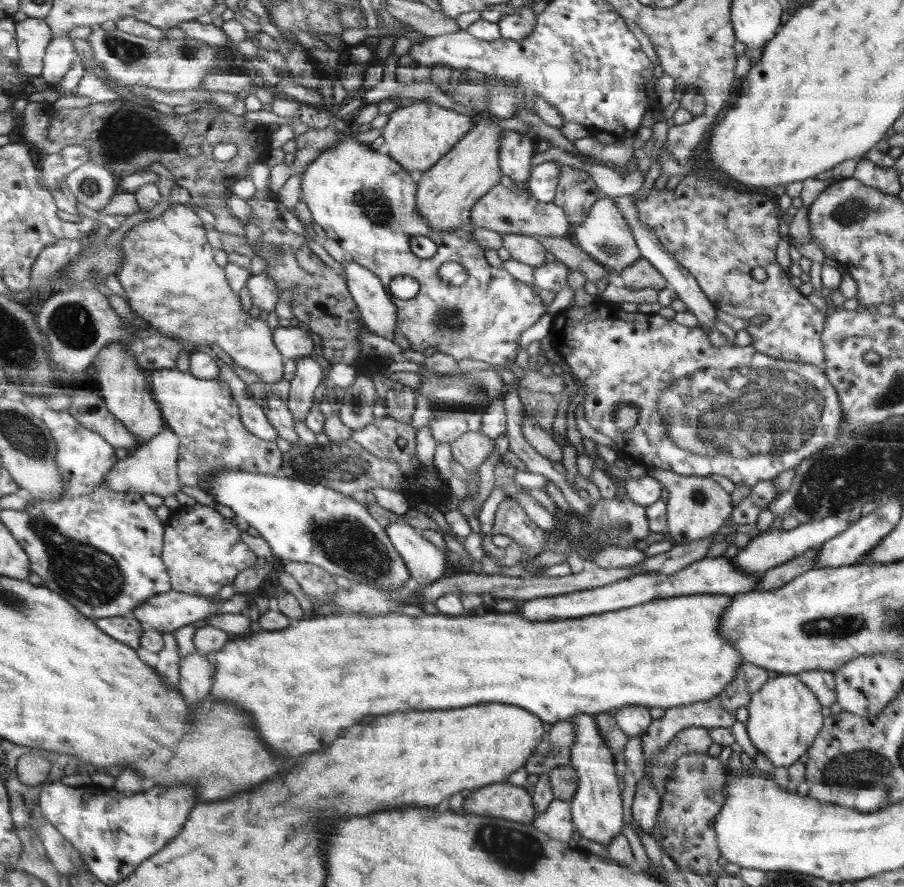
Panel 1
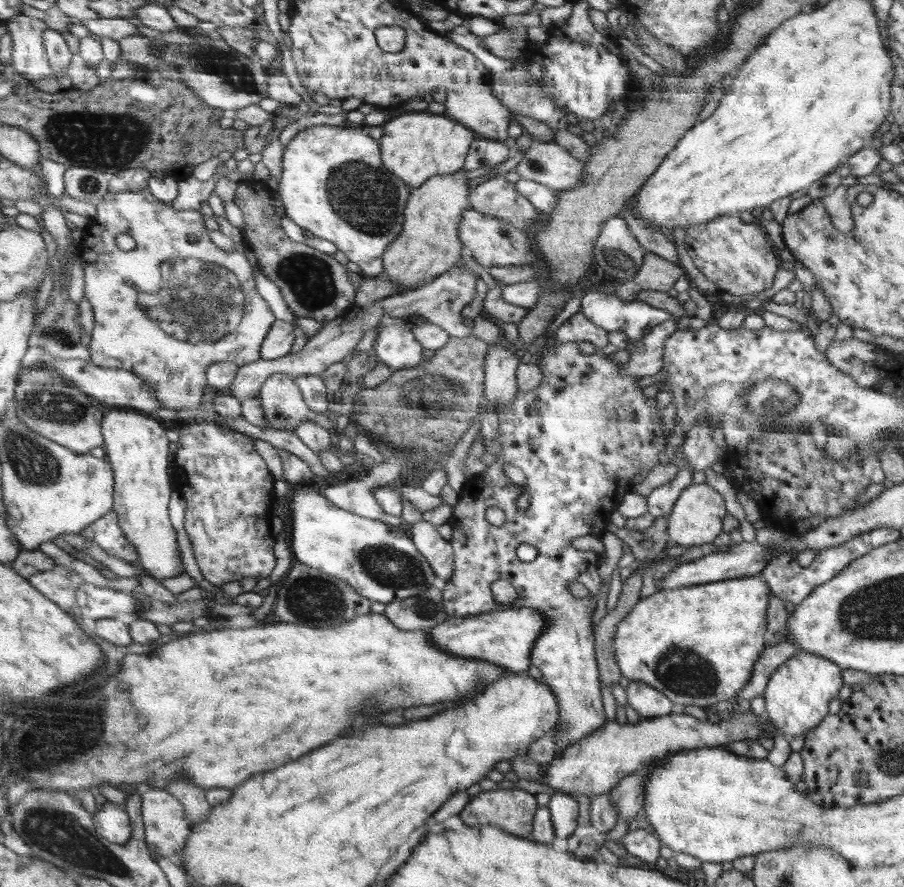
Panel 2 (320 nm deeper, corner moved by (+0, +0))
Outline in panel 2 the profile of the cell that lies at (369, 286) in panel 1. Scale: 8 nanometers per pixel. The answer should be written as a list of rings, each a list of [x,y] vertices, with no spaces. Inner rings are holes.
[[[383,316],[376,326],[380,328],[380,333],[373,347],[381,365],[389,366],[392,371],[420,365],[423,361],[423,346],[419,339],[415,338],[413,330],[405,330],[396,324],[394,319]]]

